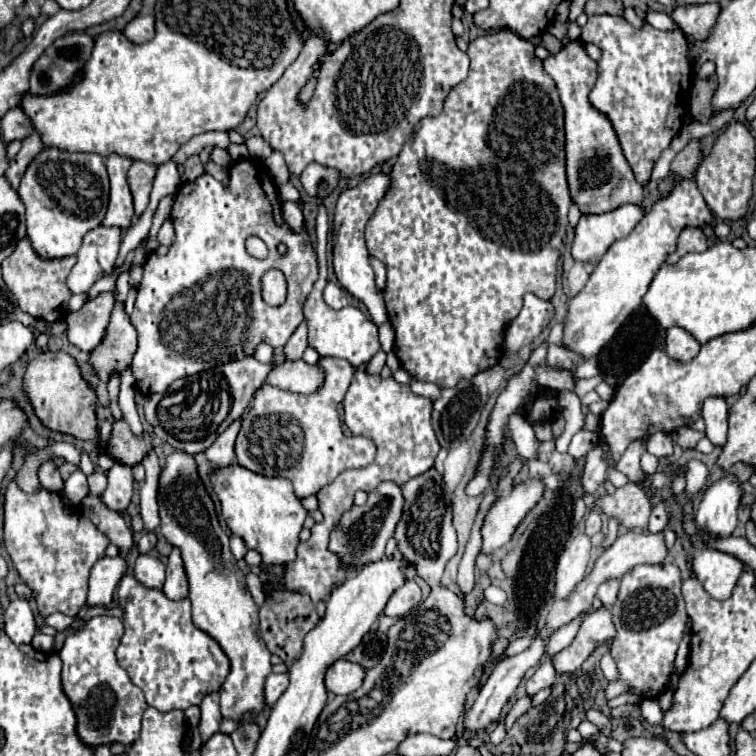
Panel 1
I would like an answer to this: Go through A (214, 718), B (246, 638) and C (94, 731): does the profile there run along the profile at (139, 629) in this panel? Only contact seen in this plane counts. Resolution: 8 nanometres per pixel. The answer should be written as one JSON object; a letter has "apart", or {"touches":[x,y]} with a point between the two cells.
{"A":{"touches":[207,695]},"B":{"touches":[213,639]},"C":{"touches":[125,670]}}

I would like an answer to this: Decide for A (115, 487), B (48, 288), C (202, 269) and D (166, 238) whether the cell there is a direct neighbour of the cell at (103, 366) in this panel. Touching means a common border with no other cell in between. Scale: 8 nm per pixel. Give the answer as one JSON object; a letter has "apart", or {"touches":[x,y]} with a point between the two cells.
{"A":"apart","B":"apart","C":{"touches":[136,339]},"D":"apart"}

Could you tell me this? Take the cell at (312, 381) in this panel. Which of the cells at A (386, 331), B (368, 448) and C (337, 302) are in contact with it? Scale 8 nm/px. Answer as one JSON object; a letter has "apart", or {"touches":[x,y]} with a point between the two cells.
{"A":"apart","B":{"touches":[300,392]},"C":"apart"}

